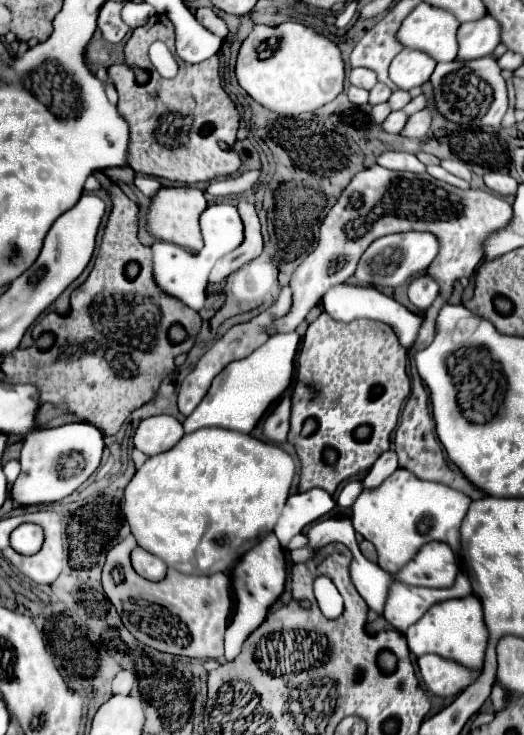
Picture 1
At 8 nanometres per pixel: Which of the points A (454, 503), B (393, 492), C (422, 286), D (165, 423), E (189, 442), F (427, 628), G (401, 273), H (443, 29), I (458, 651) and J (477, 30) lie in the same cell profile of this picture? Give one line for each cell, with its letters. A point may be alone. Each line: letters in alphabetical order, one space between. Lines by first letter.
A B
C
D
E
F I
G
H
J

